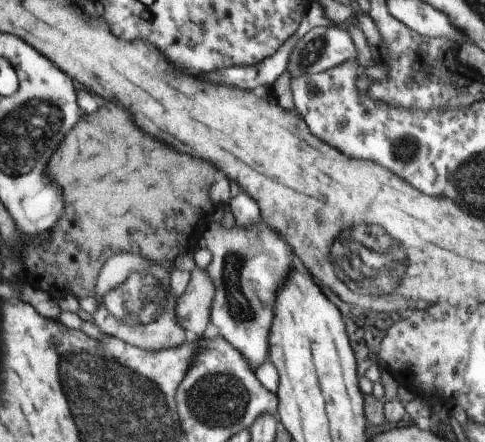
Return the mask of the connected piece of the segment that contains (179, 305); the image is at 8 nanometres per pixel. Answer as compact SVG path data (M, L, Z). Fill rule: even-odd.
M193 268L183 293L174 301L174 316L186 337L201 336L210 321L213 297L214 285L210 276L205 270Z

